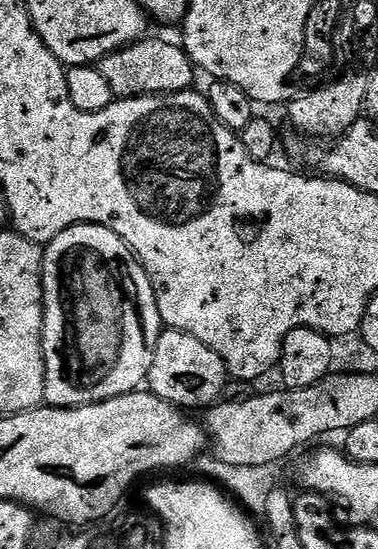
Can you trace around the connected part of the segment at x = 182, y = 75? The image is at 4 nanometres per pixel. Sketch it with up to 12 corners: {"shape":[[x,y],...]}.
{"shape":[[146,36],[99,63],[114,99],[194,85],[184,45]]}

